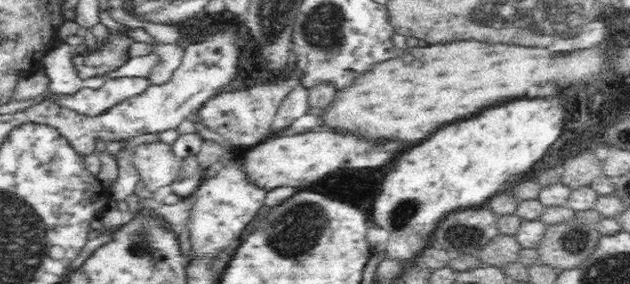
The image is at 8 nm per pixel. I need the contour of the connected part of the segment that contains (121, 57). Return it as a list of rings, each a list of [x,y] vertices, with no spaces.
[[[113,33],[112,39],[106,45],[96,46],[94,51],[87,50],[85,53],[75,55],[73,62],[79,76],[88,79],[117,70],[130,57],[127,55],[129,44],[131,38],[128,35]]]

